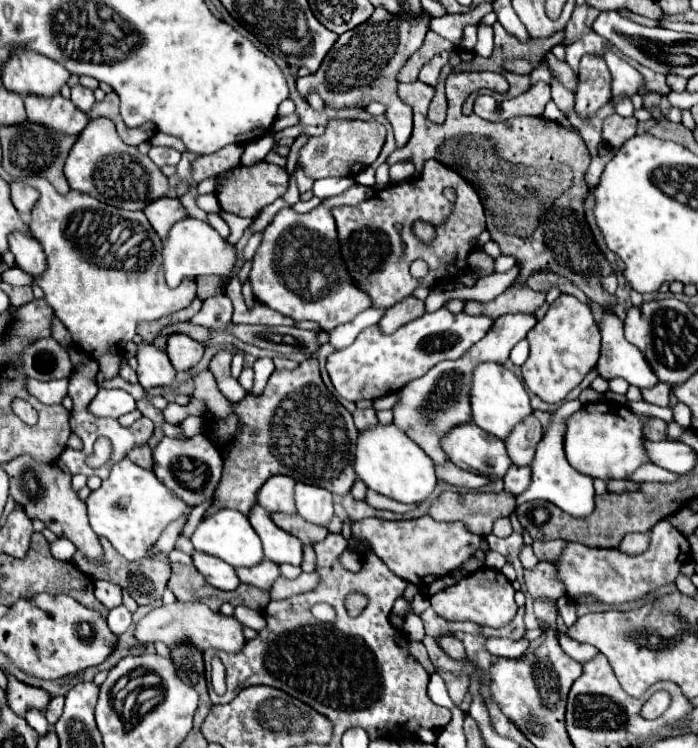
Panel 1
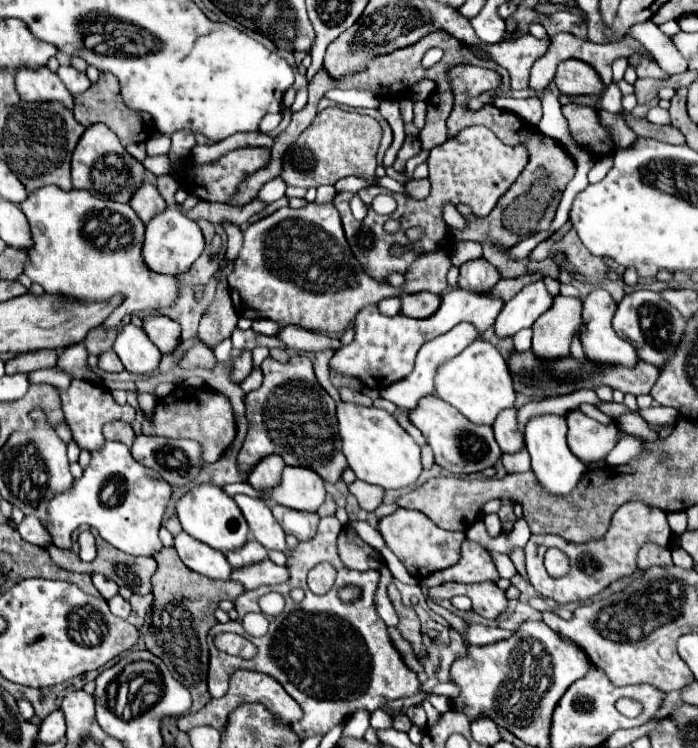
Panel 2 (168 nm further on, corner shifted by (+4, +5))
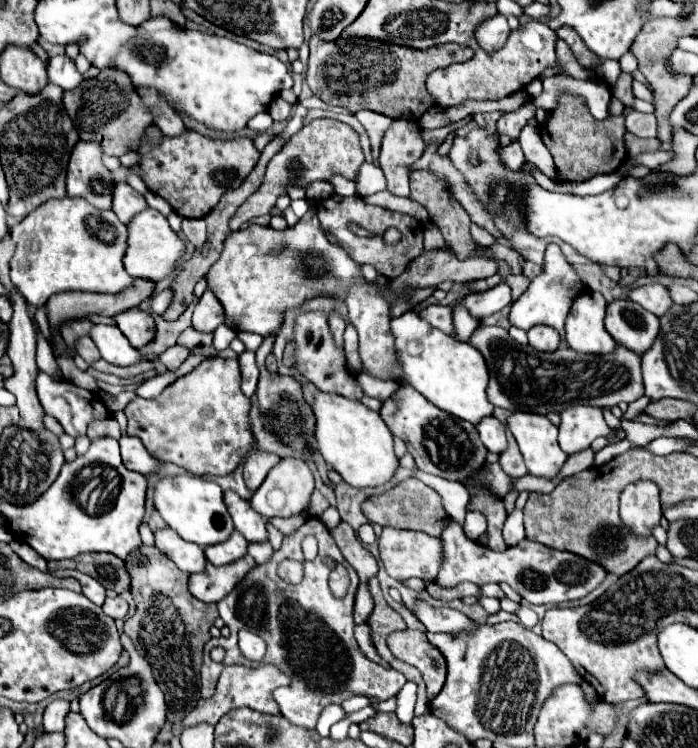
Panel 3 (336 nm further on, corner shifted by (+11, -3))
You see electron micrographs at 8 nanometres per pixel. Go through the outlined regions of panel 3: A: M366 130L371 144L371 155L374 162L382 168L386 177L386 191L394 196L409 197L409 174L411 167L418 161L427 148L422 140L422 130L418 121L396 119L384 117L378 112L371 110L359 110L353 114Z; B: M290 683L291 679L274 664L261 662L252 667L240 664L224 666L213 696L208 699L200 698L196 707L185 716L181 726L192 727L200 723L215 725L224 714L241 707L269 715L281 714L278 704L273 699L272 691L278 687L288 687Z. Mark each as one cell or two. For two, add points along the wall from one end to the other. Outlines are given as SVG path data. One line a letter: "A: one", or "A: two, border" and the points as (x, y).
A: two, border (393, 120), (383, 133), (380, 144), (381, 150), (376, 161)
B: one

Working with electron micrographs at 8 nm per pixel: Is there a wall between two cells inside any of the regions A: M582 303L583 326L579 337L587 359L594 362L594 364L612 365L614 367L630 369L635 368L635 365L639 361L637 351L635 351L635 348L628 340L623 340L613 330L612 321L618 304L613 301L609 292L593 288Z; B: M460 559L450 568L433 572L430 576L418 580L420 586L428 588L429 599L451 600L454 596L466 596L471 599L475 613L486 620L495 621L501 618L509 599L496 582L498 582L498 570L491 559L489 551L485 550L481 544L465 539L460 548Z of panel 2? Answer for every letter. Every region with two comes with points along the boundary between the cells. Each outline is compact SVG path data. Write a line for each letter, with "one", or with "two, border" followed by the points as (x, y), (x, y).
A: one
B: two, border (495, 583), (490, 580), (467, 583), (444, 582), (429, 589)

